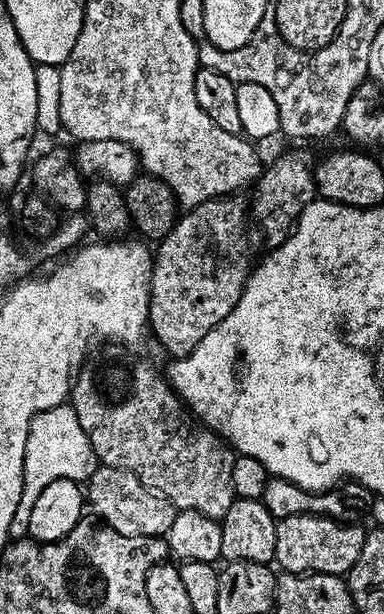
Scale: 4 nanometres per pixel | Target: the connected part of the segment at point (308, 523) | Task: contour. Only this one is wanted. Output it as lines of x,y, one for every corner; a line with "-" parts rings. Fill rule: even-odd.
306,512
288,516
276,523
273,560
281,572
294,572
297,576
314,572
344,577
351,566
355,566
363,550
366,529
360,523
347,524
329,516
312,516

